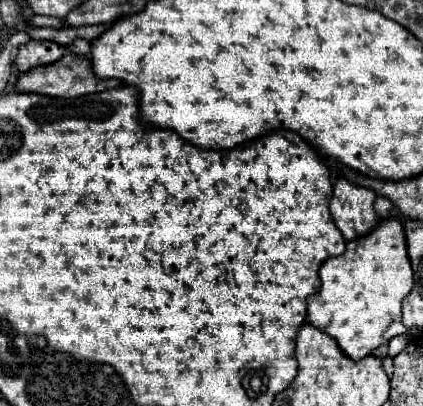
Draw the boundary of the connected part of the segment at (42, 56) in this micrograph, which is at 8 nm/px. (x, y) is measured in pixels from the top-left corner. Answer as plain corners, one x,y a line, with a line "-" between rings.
29,40
27,44
19,46
19,54
17,54
17,68
19,72
29,72
35,66
47,66
57,62
59,58
63,58
63,54
67,52
65,46
51,42
51,40

